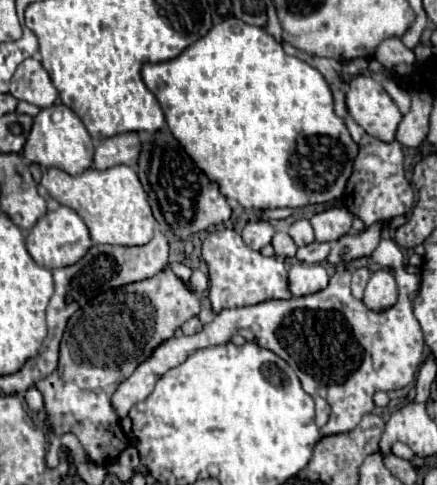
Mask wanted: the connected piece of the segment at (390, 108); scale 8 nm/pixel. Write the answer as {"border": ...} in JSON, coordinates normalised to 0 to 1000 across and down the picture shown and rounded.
{"border":[[[847,155],[805,159],[792,188],[792,221],[842,278],[870,291],[902,291],[920,233],[860,163]]]}

